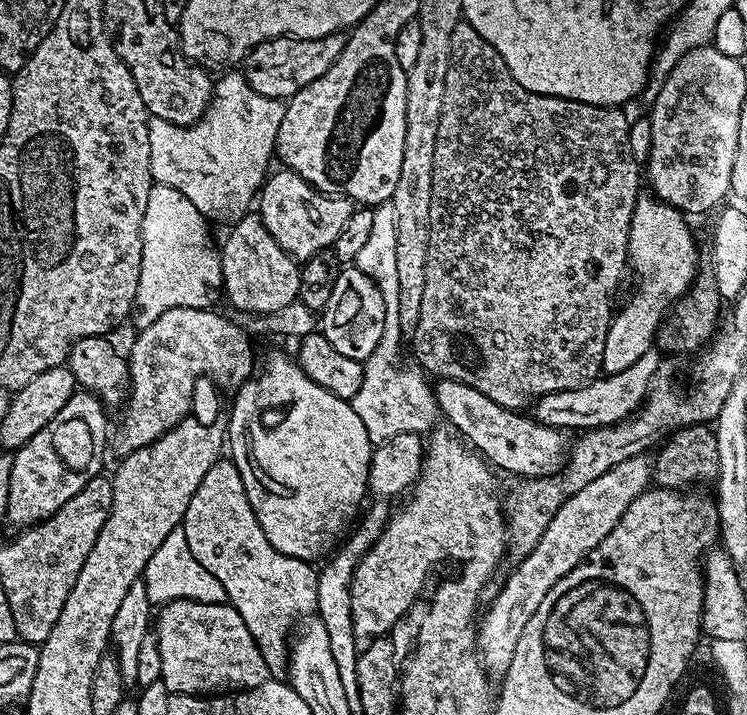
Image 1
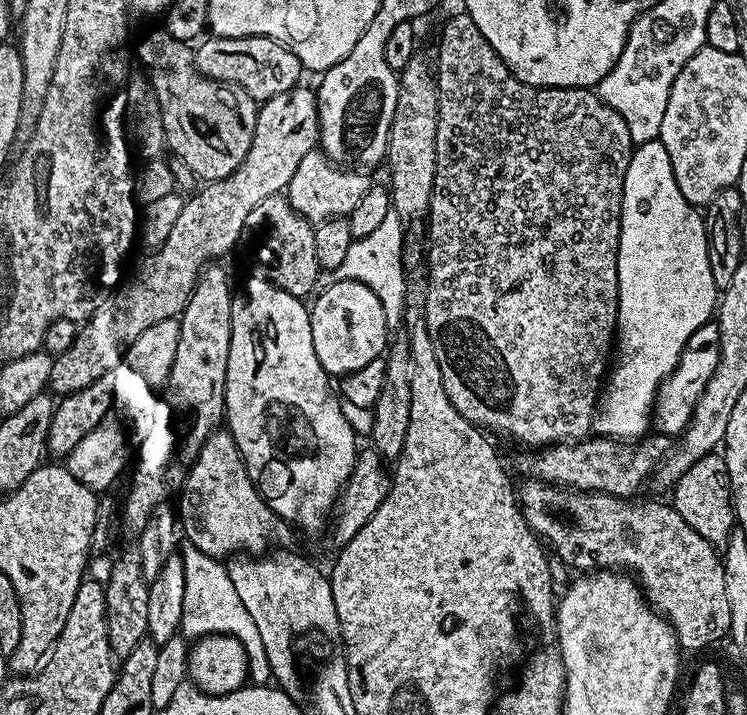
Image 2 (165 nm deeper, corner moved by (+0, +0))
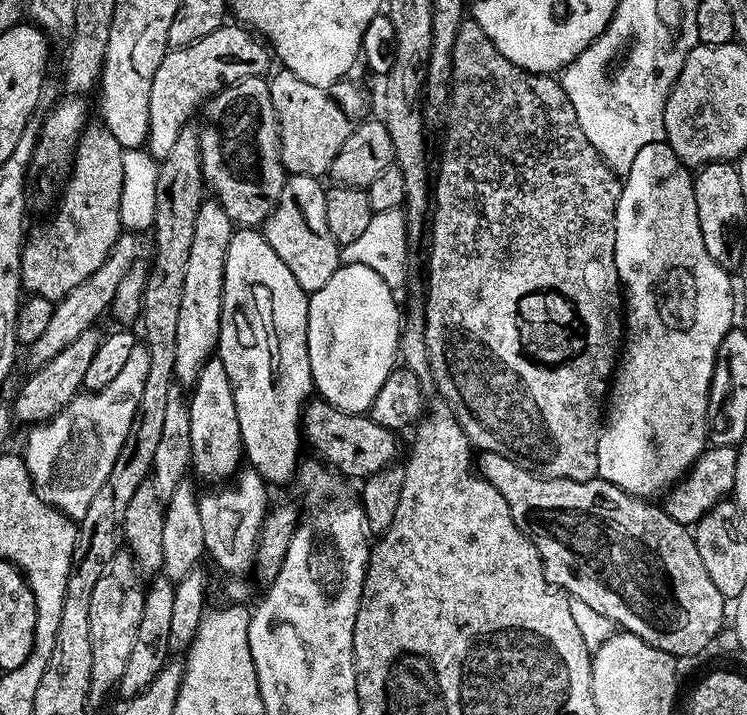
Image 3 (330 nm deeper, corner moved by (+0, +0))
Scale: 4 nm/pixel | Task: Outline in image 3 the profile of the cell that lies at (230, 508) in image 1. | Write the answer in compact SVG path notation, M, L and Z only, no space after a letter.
M213 354L202 366L190 392L192 397L189 395L186 401L190 416L191 471L196 471L204 480L227 481L235 477L241 467L244 443L242 430L238 426L238 410L234 406L230 374L226 374L226 366L222 366L219 355Z

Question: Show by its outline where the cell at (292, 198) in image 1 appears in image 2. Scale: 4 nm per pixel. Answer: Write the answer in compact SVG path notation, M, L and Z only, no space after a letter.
M319 147L310 150L310 154L302 157L298 170L294 170L294 178L290 178L286 195L288 201L313 225L321 224L324 220L329 220L335 216L347 218L358 206L362 194L370 190L373 185L371 179L367 180L365 173L360 170L353 170L351 167L336 164Z

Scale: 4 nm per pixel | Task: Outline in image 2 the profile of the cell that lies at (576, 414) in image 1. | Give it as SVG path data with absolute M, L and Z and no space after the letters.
M716 322L703 324L686 342L686 346L680 355L680 361L671 376L663 380L656 392L656 401L651 409L651 419L654 428L664 436L679 437L686 429L690 418L694 414L694 406L698 402L702 390L706 390L706 382L718 370L718 358L720 357L720 325Z

